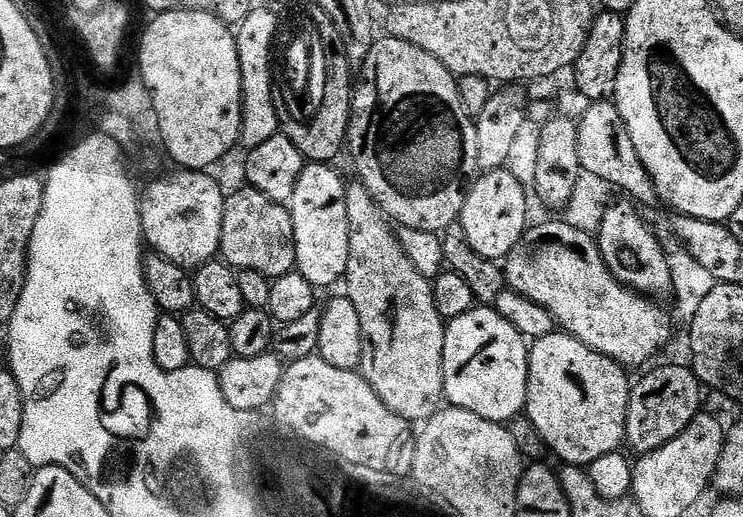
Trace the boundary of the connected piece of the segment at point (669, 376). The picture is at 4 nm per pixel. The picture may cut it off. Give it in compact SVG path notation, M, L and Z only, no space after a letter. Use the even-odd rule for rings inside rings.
M666 364L646 373L629 391L628 412L625 416L625 439L637 451L645 454L669 441L671 428L683 430L699 413L698 396L702 385L691 367Z

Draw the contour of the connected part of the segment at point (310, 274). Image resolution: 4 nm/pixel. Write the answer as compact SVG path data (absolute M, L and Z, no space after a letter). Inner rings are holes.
M305 163L298 182L292 191L290 211L292 213L292 243L294 245L295 271L304 276L316 290L338 285L347 274L347 259L350 258L350 242L354 224L348 221L348 192L344 180L332 169L331 163Z

